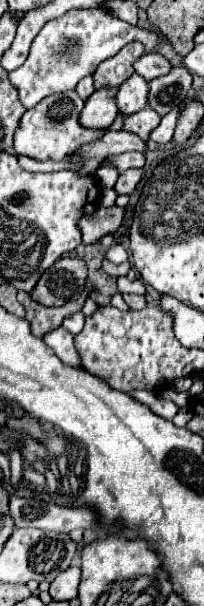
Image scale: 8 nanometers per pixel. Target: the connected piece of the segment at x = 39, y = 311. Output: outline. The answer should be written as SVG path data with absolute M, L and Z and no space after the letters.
M85 285L85 291L83 291L81 299L77 299L77 301L67 301L63 307L53 307L53 309L35 303L25 291L19 291L19 293L17 293L17 299L19 299L19 303L25 307L25 311L27 311L27 321L31 323L31 329L35 331L35 335L37 335L37 337L43 337L43 335L47 335L49 331L61 327L61 323L63 323L65 317L69 317L69 315L81 311L81 307L85 305L89 293L91 293L91 285Z

